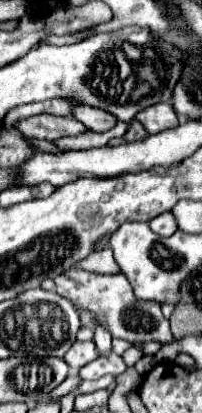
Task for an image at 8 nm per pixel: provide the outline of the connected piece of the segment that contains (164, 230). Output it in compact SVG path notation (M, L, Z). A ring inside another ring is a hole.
M163 213L161 217L155 217L153 221L149 221L149 225L157 235L165 235L165 237L171 237L179 229L173 213Z

